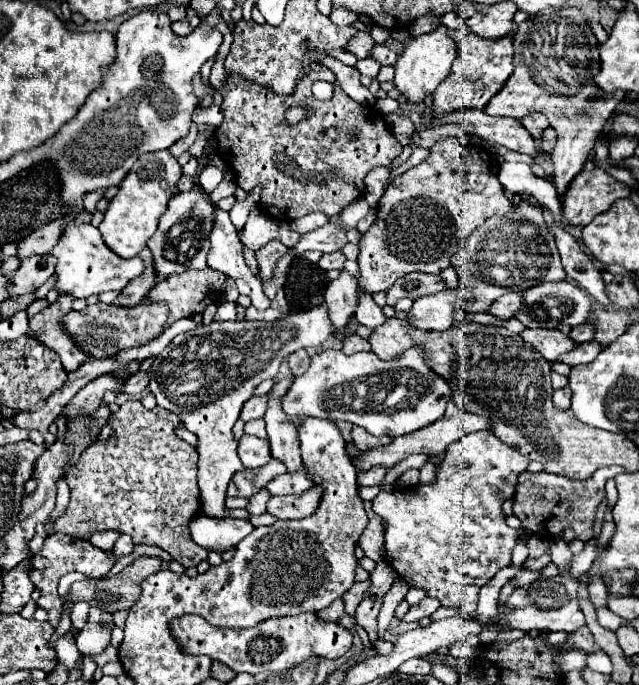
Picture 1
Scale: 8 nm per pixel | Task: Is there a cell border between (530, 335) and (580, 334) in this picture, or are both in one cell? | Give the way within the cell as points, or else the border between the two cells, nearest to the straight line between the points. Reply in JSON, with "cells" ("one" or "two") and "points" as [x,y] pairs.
{"cells":"two","points":[[568,335],[569,339],[571,339],[573,343],[578,344]]}

